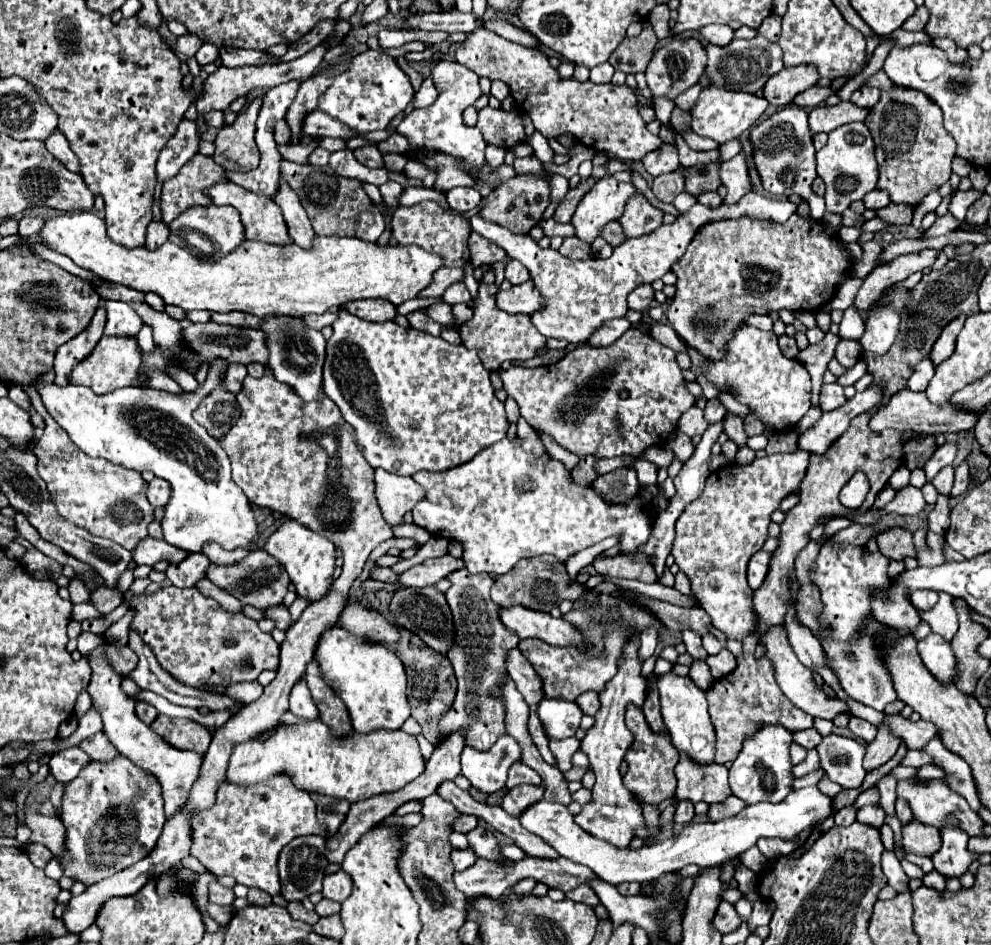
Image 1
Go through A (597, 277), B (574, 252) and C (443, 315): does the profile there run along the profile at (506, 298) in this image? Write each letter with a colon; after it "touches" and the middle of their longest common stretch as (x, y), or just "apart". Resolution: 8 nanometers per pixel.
A: touches (540, 296)
B: apart
C: apart

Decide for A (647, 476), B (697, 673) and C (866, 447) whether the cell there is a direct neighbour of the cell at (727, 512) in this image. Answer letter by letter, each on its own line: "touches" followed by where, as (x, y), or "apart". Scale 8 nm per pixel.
A: apart
B: apart
C: touches (755, 608)

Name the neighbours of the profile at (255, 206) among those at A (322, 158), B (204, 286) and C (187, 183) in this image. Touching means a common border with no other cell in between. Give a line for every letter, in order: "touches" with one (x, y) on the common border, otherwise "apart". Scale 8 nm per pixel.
A: apart
B: touches (269, 242)
C: touches (212, 186)

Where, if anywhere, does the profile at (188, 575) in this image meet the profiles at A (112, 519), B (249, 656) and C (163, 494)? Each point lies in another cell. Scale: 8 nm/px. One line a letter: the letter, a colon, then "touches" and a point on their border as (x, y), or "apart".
A: apart
B: touches (183, 588)
C: apart

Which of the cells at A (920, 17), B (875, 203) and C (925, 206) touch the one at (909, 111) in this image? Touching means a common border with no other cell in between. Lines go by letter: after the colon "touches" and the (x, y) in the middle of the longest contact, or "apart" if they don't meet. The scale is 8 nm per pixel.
A: apart
B: touches (885, 191)
C: touches (924, 197)

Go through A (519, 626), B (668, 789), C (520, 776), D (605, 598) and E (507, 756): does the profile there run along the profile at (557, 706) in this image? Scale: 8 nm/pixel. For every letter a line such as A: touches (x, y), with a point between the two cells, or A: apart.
A: apart
B: apart
C: apart
D: touches (560, 698)
E: apart

